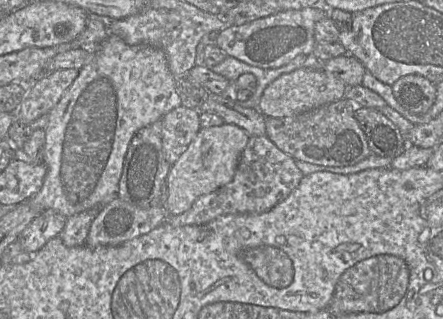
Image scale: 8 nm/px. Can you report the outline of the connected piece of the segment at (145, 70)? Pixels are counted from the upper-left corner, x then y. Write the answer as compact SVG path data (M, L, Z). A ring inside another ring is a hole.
M110 33L101 44L93 48L93 52L93 59L79 69L79 74L72 85L64 93L58 104L47 114L48 124L45 128L46 144L44 155L44 163L47 166L47 173L41 189L26 201L31 208L39 214L46 210L53 209L69 218L76 213L103 206L117 197L119 180L122 174L125 156L133 136L141 128L160 120L169 107L177 106L174 92L178 79L170 72L165 53L162 50L148 45L128 45L119 36Z

